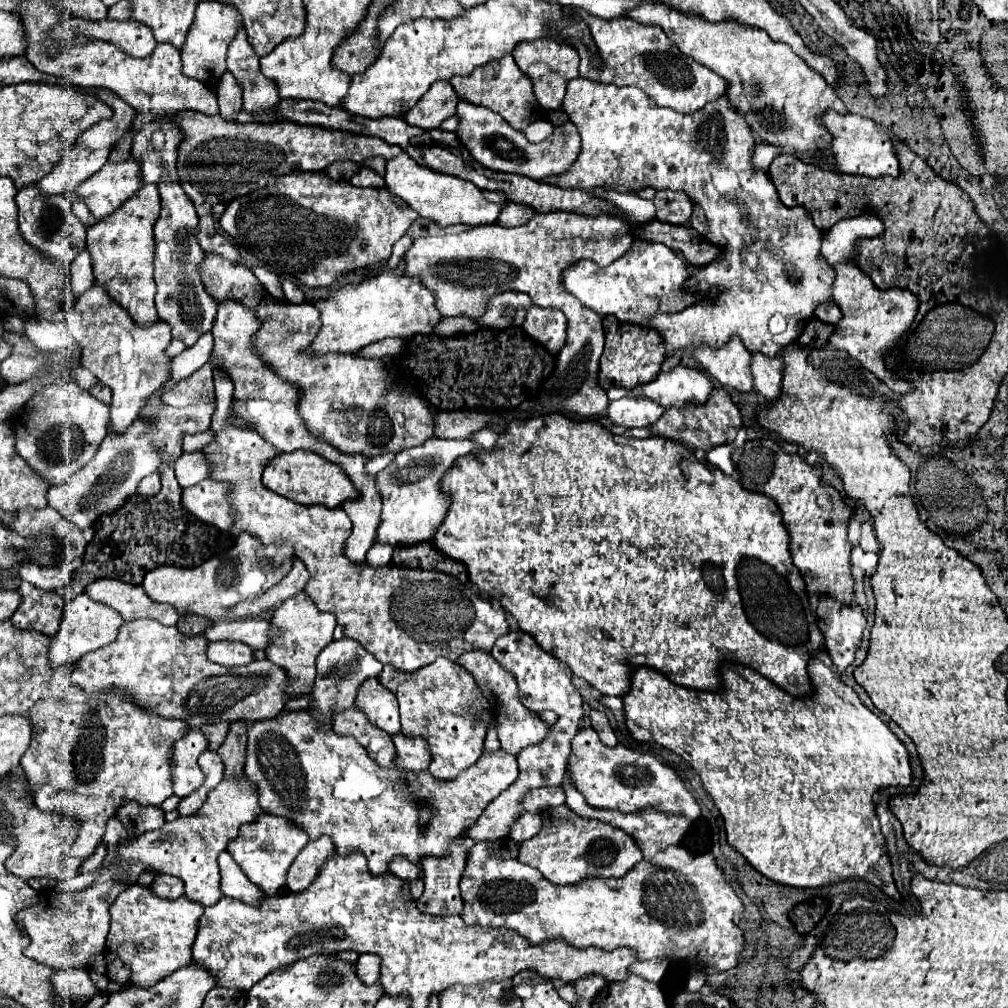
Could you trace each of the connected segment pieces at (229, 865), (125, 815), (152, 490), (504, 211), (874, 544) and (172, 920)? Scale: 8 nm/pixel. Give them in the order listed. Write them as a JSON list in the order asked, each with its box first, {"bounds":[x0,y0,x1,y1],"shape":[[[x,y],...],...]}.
[{"bounds":[219,851,263,905],"shape":[[[227,851],[219,855],[219,869],[221,869],[221,893],[225,897],[233,897],[249,905],[261,903],[263,895],[259,887],[247,879],[247,875],[241,871],[241,867],[233,861],[233,857]]]},{"bounds":[117,803,165,835],"shape":[[[127,803],[117,813],[117,819],[125,825],[129,835],[141,835],[143,831],[157,829],[165,823],[159,807],[141,807],[139,803]]]},{"bounds":[137,473,161,499],"shape":[[[153,473],[153,475],[145,477],[145,479],[141,479],[141,483],[137,487],[137,495],[143,497],[143,499],[149,499],[149,497],[157,495],[159,489],[161,489],[161,479],[159,479],[157,473]]]},{"bounds":[495,201,535,227],"shape":[[[511,201],[511,203],[505,203],[501,207],[501,213],[499,213],[495,223],[501,227],[519,227],[519,225],[525,225],[533,215],[535,215],[533,207]]]},{"bounds":[861,523,879,553],"shape":[[[863,523],[861,527],[861,549],[863,551],[873,551],[873,553],[879,553],[879,541],[875,537],[875,531],[869,523]]]},{"bounds":[105,885,203,987],"shape":[[[133,885],[117,897],[111,905],[111,931],[105,945],[111,955],[129,967],[131,985],[151,987],[191,963],[191,945],[203,909],[201,903],[191,901],[187,895],[181,895],[179,899],[163,899],[149,891],[149,887],[141,885]]]}]

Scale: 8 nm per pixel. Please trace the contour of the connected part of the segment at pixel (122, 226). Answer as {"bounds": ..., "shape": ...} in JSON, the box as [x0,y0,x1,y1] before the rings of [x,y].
{"bounds":[87,185,161,327],"shape":[[[143,185],[131,199],[127,199],[123,203],[123,207],[113,211],[113,215],[107,215],[105,219],[101,219],[101,221],[93,223],[91,227],[87,227],[87,251],[91,253],[95,285],[103,287],[107,291],[107,295],[113,301],[117,301],[117,305],[121,305],[139,327],[149,327],[149,325],[153,325],[159,319],[157,311],[155,311],[155,301],[153,301],[155,299],[153,223],[157,221],[157,211],[159,209],[161,209],[161,203],[157,199],[157,187]]]}

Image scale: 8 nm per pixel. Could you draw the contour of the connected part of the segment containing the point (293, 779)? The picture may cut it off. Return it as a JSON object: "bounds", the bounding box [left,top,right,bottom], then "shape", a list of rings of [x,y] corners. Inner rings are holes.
{"bounds":[245,711,517,877],"shape":[[[289,711],[277,719],[265,719],[261,723],[249,725],[245,779],[255,787],[261,809],[289,819],[293,825],[303,829],[311,841],[329,835],[335,843],[337,855],[341,857],[363,853],[367,857],[369,871],[373,871],[375,877],[391,873],[389,865],[399,855],[413,865],[421,865],[423,857],[445,857],[449,853],[449,845],[465,835],[467,827],[479,819],[483,809],[517,779],[517,773],[515,755],[509,755],[501,749],[483,753],[477,763],[449,781],[435,779],[429,771],[415,773],[403,769],[385,769],[375,763],[353,737],[341,737],[333,731],[317,731],[309,711]],[[427,803],[433,809],[431,821],[427,825],[419,825],[419,807]]]}

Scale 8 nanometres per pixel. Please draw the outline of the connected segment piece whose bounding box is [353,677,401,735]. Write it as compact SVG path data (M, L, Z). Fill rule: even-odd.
M371 677L359 687L353 707L357 707L373 725L387 731L389 735L401 731L397 699L379 683L379 679Z

